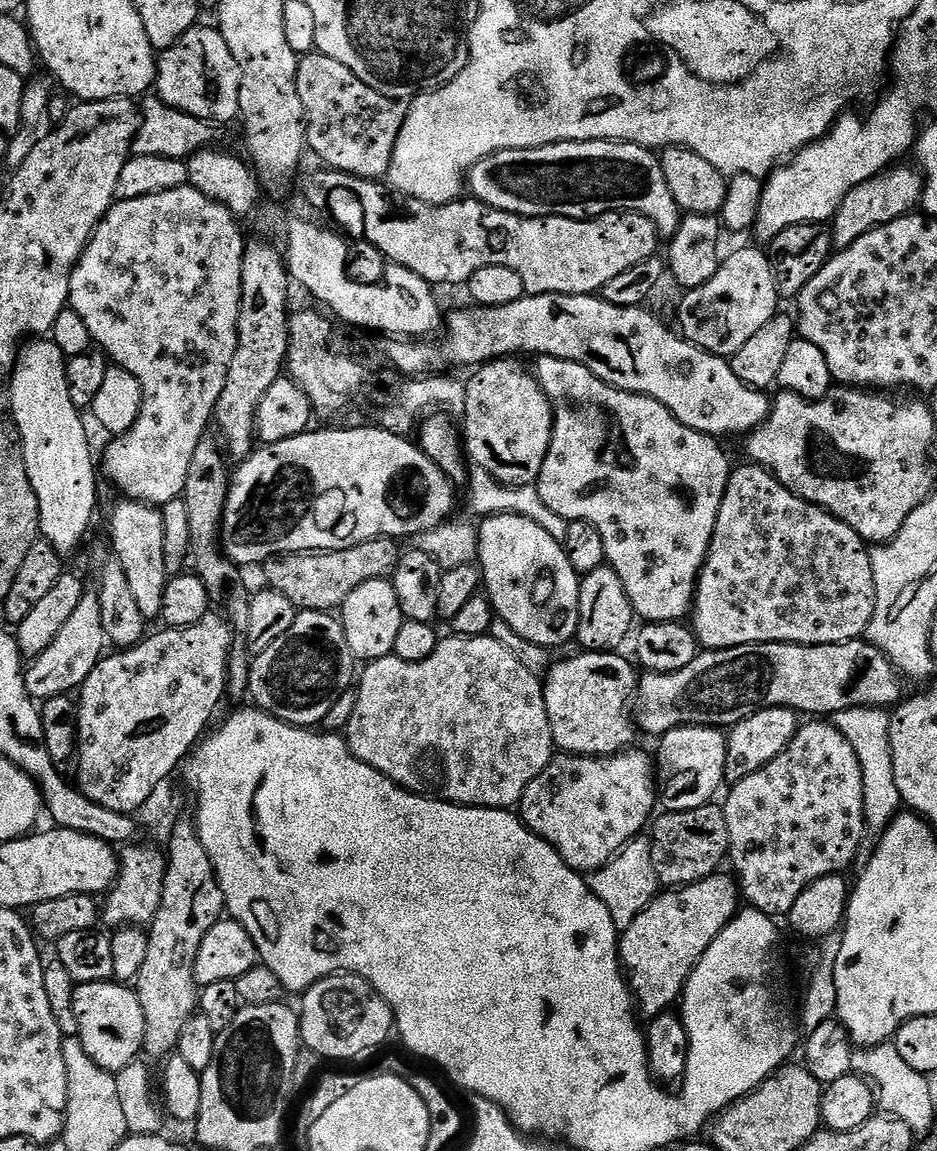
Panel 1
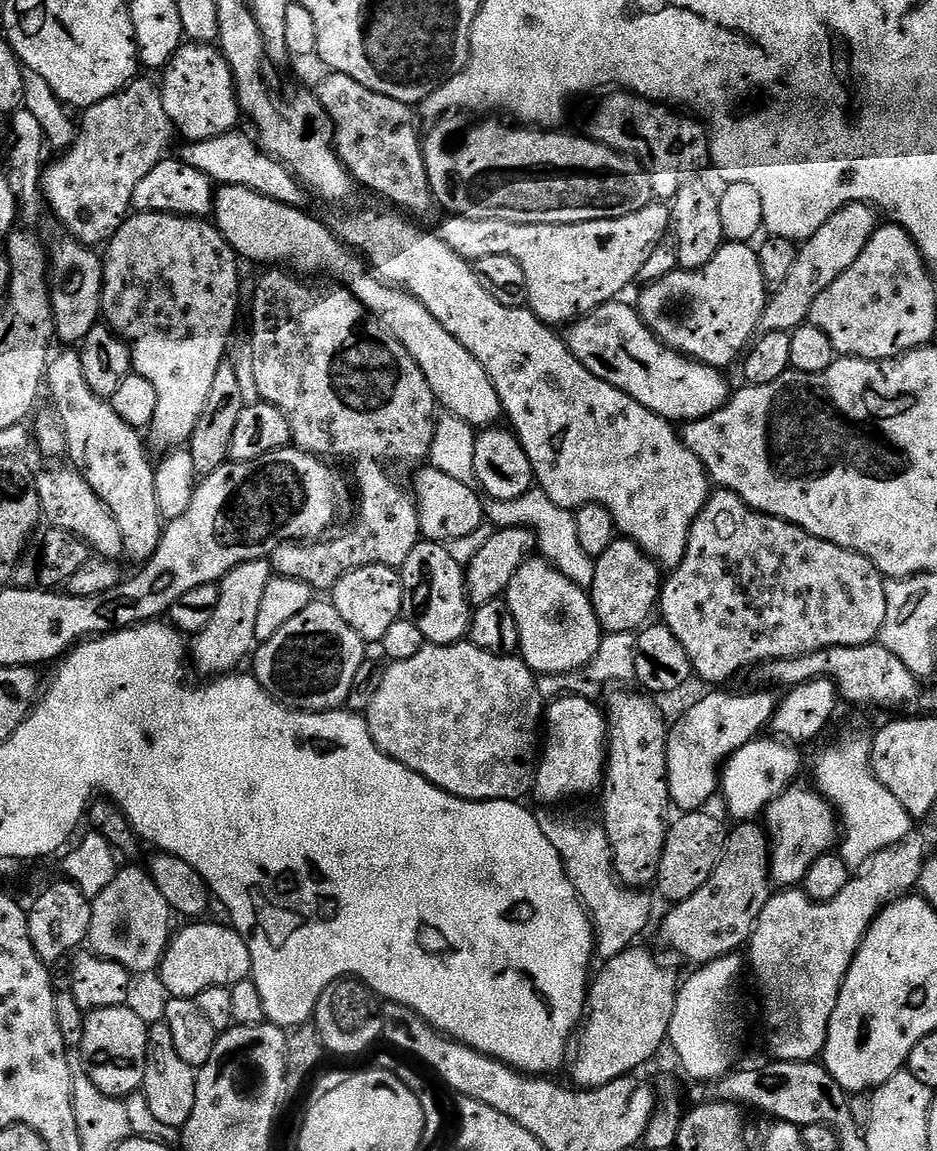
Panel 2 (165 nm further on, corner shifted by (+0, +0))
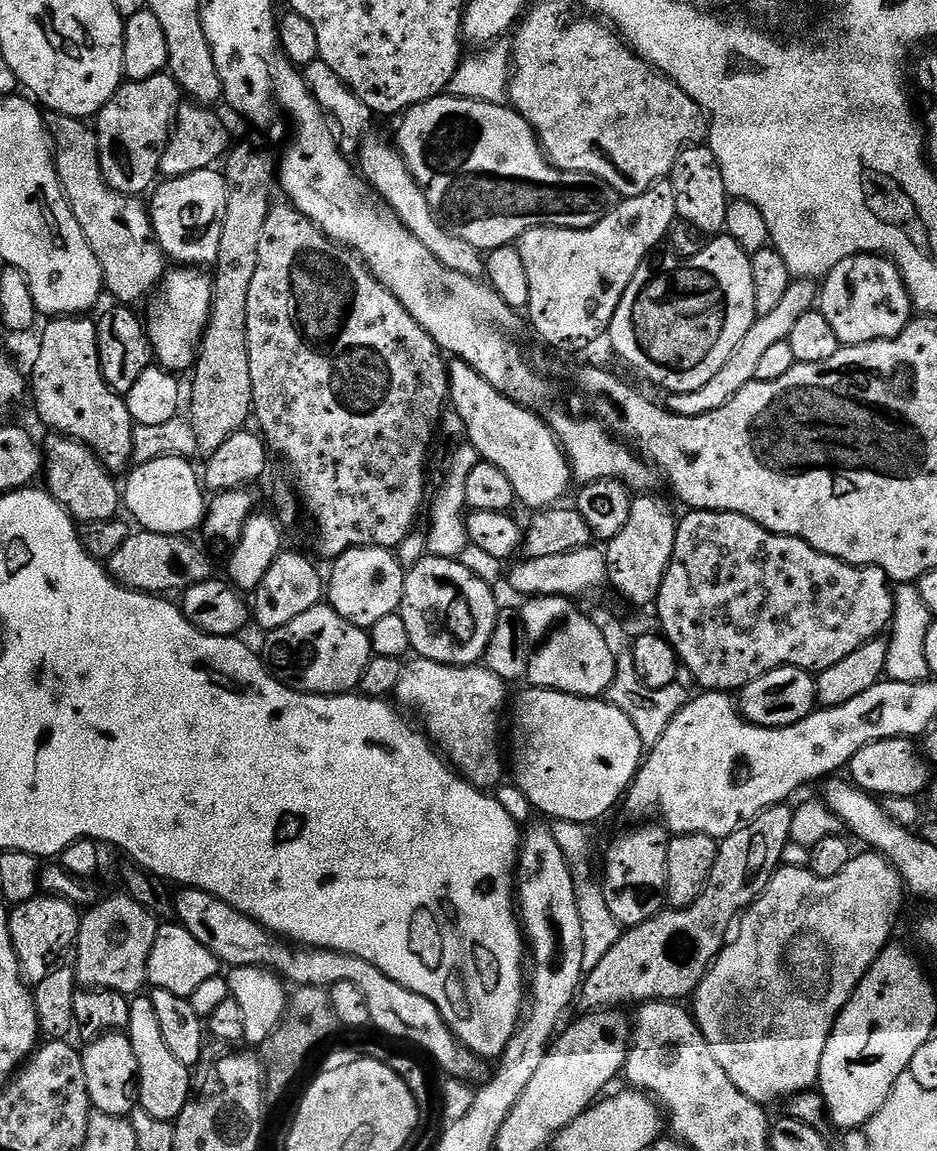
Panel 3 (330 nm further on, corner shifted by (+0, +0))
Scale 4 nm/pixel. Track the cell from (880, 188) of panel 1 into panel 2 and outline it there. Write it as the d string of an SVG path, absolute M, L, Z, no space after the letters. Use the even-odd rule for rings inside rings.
M862 202L847 204L842 206L842 210L830 214L830 218L822 222L822 227L799 245L796 261L794 266L790 266L790 274L786 274L786 282L782 282L782 290L771 293L764 306L759 331L791 333L805 323L812 315L818 294L822 294L822 290L826 290L826 286L830 286L834 278L846 274L846 270L854 266L858 254L866 250L866 242L870 242L878 227L876 216L878 217L877 209Z

